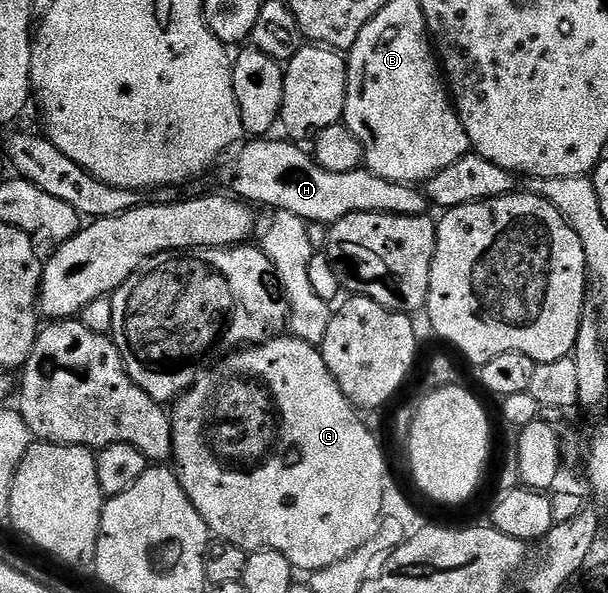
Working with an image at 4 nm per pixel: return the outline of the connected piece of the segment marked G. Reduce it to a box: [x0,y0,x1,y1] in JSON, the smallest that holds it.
[169,336,389,572]

